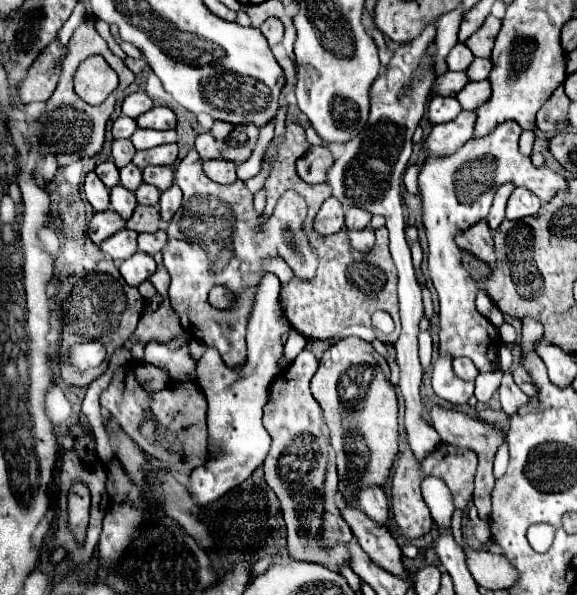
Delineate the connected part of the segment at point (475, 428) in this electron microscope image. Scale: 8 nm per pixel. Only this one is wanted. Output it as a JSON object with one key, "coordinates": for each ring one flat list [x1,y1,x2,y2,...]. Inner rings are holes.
{"coordinates":[[434,405,430,409,430,421,432,427,438,431,440,439,444,443,452,443,456,447,466,447,476,451,478,455,478,473,476,473,476,489,474,489,474,505,478,509,478,517,488,521,490,519,490,509,492,509,492,501,490,501,490,491,494,489,494,475,492,475,492,463,494,463,494,455,498,451,498,447,506,441,506,435,502,433,502,429,498,425,486,423,482,419,476,419,464,411,456,411,456,409,446,409,440,405]]}

